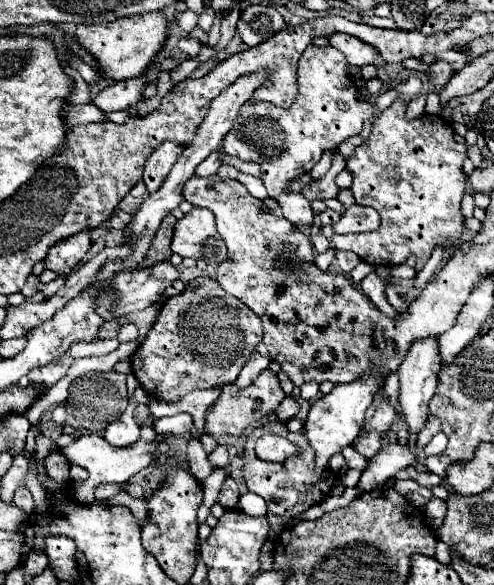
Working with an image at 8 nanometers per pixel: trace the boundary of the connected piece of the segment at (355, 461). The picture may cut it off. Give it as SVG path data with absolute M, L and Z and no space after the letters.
M346 446L341 450L341 454L346 459L349 468L363 467L367 464L367 459L360 455L352 446Z

